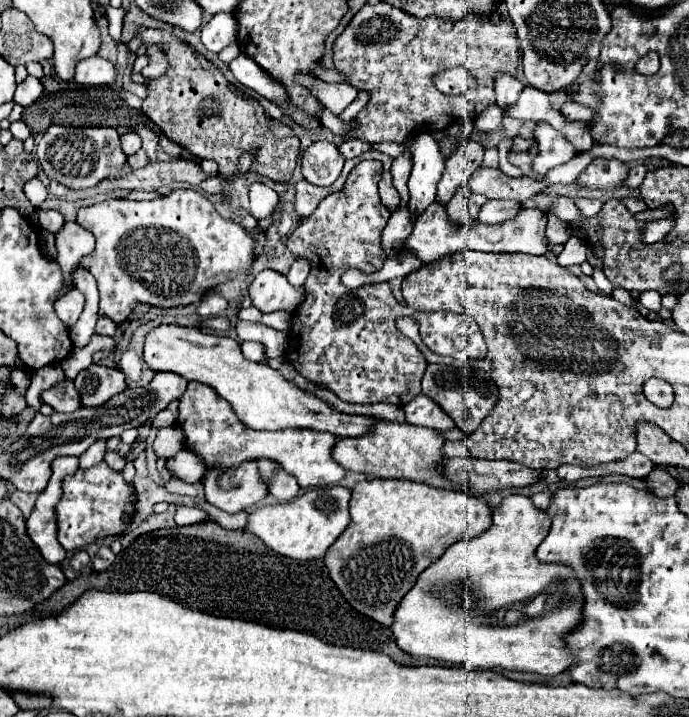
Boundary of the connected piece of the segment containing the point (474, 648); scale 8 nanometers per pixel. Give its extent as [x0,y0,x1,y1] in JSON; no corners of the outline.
[391,495,585,675]

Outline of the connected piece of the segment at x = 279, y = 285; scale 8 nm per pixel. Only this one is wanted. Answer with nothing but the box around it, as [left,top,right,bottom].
[249,271,305,313]

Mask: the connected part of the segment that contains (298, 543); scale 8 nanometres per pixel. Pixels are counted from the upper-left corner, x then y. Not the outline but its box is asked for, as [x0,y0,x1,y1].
[245,485,351,561]

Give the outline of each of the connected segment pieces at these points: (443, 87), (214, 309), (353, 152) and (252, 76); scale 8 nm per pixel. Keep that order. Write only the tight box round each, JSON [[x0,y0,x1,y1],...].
[[435,69,465,95],[197,293,227,319],[340,139,373,159],[229,55,287,107]]

